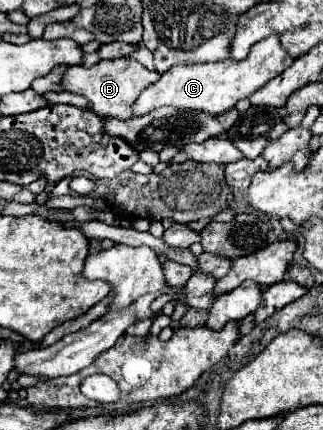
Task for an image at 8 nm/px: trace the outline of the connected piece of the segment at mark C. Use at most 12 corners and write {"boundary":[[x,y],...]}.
{"boundary":[[278,35],[242,61],[172,65],[134,115],[172,105],[218,115],[292,63]]}

